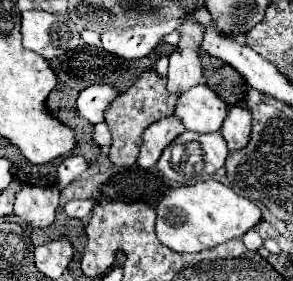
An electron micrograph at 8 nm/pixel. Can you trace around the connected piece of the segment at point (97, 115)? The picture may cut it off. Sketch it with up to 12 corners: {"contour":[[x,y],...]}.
{"contour":[[88,86],[78,96],[78,112],[92,124],[104,122],[104,110],[118,88]]}

